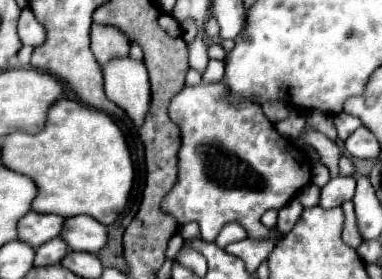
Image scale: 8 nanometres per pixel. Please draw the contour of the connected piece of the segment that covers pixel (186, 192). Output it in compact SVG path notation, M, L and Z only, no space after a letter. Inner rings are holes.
M200 83L196 87L182 89L168 107L168 115L178 123L182 131L182 147L178 151L178 181L174 189L162 201L162 207L176 217L176 221L198 221L204 241L214 241L226 223L240 223L250 239L270 239L272 229L264 227L260 217L268 209L282 209L298 191L306 187L312 177L310 159L304 149L282 137L274 125L266 119L260 105L230 101L230 89L224 83Z

